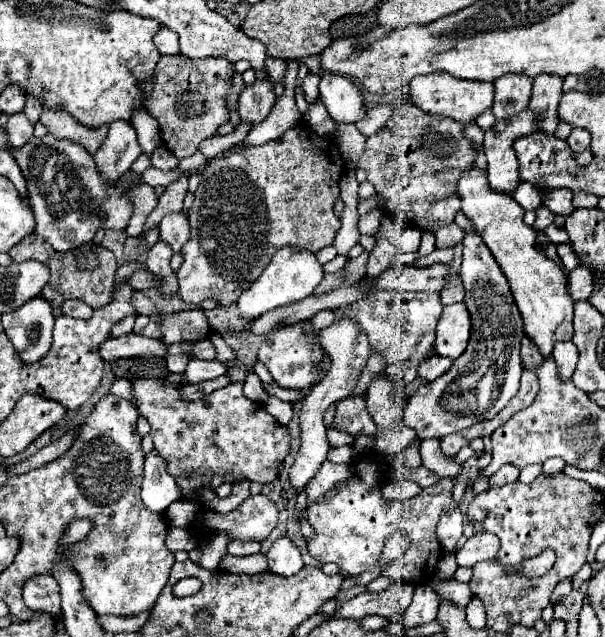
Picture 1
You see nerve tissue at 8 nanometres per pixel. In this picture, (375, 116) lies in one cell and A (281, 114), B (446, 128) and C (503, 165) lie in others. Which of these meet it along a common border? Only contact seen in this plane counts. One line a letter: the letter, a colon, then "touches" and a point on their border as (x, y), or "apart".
A: apart
B: touches (386, 122)
C: apart

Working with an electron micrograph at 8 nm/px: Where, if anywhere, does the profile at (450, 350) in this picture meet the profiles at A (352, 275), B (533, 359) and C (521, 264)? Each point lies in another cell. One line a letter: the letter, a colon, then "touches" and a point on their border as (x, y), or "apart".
A: apart
B: apart
C: apart

